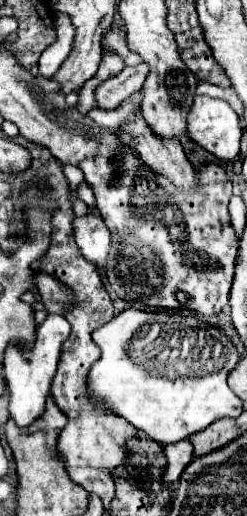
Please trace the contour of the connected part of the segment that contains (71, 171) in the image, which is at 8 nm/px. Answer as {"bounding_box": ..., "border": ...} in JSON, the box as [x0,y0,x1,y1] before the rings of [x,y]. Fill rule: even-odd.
{"bounding_box":[63,165,84,203],"border":[[[73,165],[63,166],[63,173],[69,183],[70,200],[74,203],[78,199],[77,187],[84,180],[84,175],[77,166]]]}

